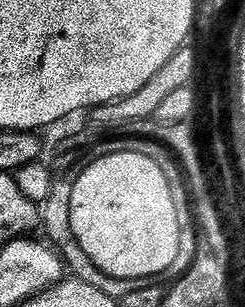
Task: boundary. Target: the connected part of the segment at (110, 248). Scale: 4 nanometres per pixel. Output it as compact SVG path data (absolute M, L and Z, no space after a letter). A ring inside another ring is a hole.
M116 153L94 161L74 184L70 201L70 226L74 238L93 260L94 266L119 281L158 275L170 266L174 258L178 258L180 223L174 211L170 185L158 162L143 154Z

